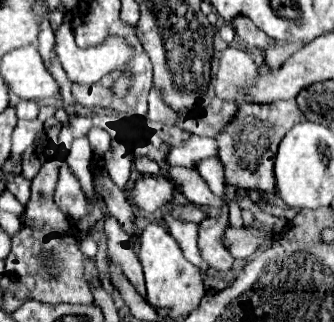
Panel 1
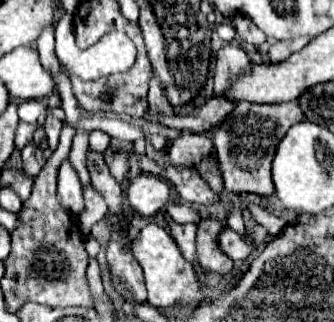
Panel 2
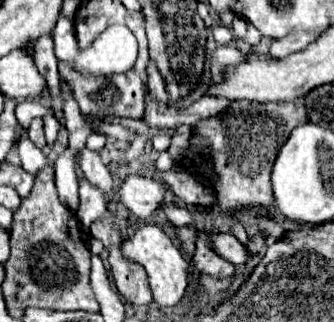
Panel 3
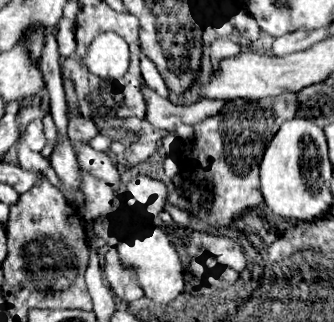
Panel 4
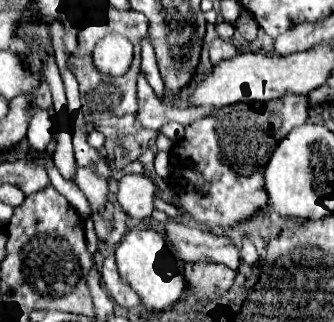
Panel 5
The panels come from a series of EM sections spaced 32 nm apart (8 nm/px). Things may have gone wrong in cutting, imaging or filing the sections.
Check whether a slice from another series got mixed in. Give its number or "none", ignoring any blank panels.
none

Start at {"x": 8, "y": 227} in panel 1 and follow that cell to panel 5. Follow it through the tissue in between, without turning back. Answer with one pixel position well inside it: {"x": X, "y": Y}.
{"x": 4, "y": 212}

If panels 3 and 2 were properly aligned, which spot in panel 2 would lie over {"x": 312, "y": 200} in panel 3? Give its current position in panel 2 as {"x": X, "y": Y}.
{"x": 310, "y": 191}

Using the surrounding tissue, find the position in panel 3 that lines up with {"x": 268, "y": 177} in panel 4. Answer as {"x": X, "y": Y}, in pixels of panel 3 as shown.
{"x": 280, "y": 183}

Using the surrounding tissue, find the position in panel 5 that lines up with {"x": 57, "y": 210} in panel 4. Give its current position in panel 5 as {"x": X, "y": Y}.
{"x": 59, "y": 212}

